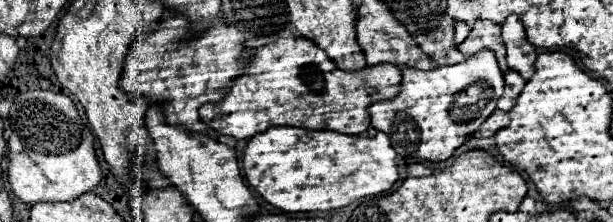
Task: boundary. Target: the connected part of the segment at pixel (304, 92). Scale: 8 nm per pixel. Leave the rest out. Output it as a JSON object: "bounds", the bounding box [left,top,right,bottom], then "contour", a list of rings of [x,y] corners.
{"bounds":[200,38,400,138],"contour":[[[292,38],[292,40],[278,40],[270,46],[260,46],[250,50],[250,62],[244,74],[232,78],[232,86],[226,96],[216,102],[200,108],[200,118],[218,134],[234,136],[234,138],[250,138],[270,126],[300,126],[308,130],[334,130],[342,134],[362,134],[370,126],[368,106],[376,100],[384,100],[388,96],[398,94],[400,84],[400,70],[394,64],[382,66],[366,66],[362,70],[344,72],[326,58],[324,50],[318,50],[314,42],[308,38]]]}

